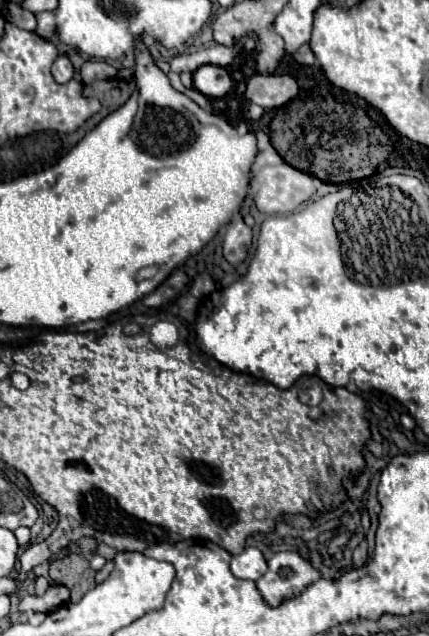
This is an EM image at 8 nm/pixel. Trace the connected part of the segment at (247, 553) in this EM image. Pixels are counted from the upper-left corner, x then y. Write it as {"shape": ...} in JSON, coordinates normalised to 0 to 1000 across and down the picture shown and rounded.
{"shape":[[[576,860],[566,869],[543,873],[543,879],[538,879],[538,901],[557,910],[599,914],[604,907],[618,904],[618,898],[622,898],[618,876],[594,860]]]}

